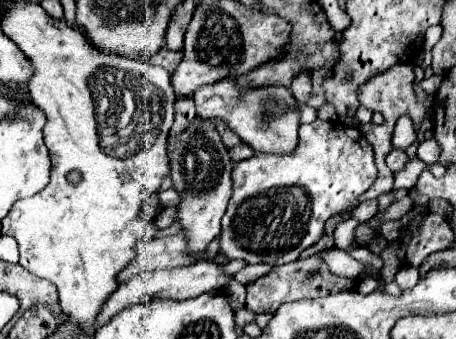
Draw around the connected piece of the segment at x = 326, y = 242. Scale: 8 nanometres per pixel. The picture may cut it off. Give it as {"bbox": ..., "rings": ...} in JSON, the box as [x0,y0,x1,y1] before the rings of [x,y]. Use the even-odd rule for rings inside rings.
{"bbox":[300,234,334,258],"rings":[[[325,234],[317,244],[310,246],[310,248],[306,248],[306,250],[300,254],[300,258],[308,258],[308,256],[312,256],[312,254],[316,254],[324,249],[328,249],[333,246],[334,237]]]}

